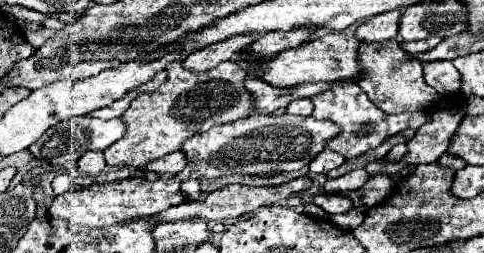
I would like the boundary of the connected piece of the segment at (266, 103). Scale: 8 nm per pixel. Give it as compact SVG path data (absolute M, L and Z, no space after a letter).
M246 76L244 86L252 94L252 98L256 102L256 110L260 110L260 114L272 114L278 108L286 108L296 98L310 98L318 92L328 90L332 86L332 82L328 82L328 84L316 82L316 84L304 84L304 86L292 86L292 88L274 88L252 76Z

